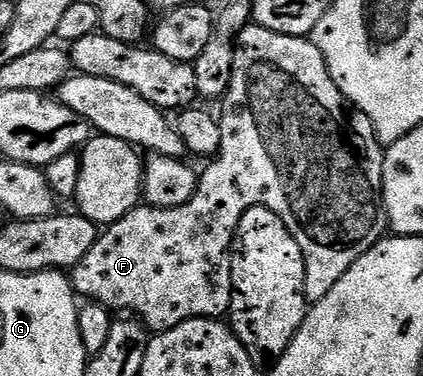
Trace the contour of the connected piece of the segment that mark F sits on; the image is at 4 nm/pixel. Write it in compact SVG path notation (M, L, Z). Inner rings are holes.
M251 23L238 33L236 47L234 49L234 77L230 83L230 90L221 101L220 123L222 125L222 149L217 157L209 161L206 169L201 169L198 178L198 193L184 206L175 208L151 208L139 206L132 209L124 218L109 225L99 235L97 242L84 254L84 258L69 273L70 283L74 291L83 301L103 304L105 308L115 313L133 314L146 325L151 333L157 334L164 330L172 330L172 326L180 326L185 320L200 320L203 318L222 318L229 313L230 295L232 286L232 266L230 258L232 245L238 230L240 218L249 208L271 208L278 217L286 224L287 230L296 238L300 250L306 259L306 299L313 302L324 298L344 274L360 259L372 246L376 246L388 232L386 219L386 207L382 204L382 157L384 146L378 141L376 130L368 118L360 109L351 102L336 86L328 66L324 62L324 54L315 46L313 39L305 36L285 36L276 34L272 30L262 28L259 24Z

